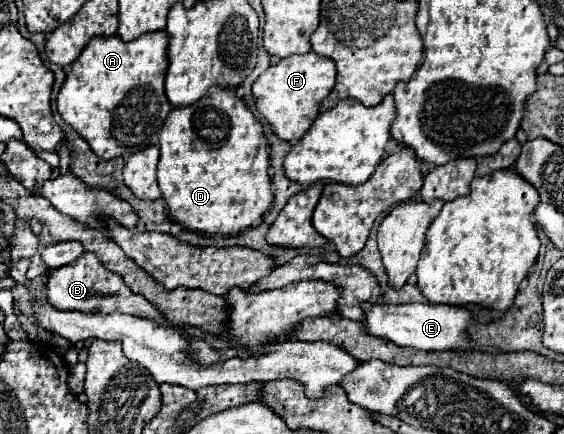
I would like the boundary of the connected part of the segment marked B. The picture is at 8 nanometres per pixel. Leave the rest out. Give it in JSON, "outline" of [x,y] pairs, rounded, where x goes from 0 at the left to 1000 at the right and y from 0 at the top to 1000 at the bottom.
{"outline":[[[147,583],[129,606],[119,606],[87,629],[83,694],[94,707],[112,717],[147,717],[147,721],[211,717],[211,721],[232,721],[243,730],[275,735],[275,740],[293,740],[293,730],[257,684],[232,675],[232,666],[215,647],[215,638],[207,638],[204,629],[193,629],[165,583]]]}

